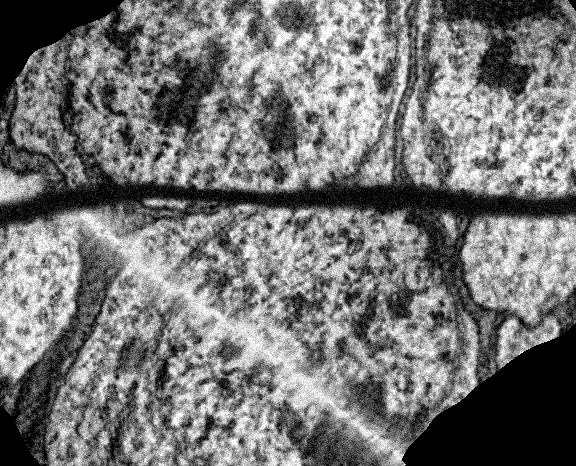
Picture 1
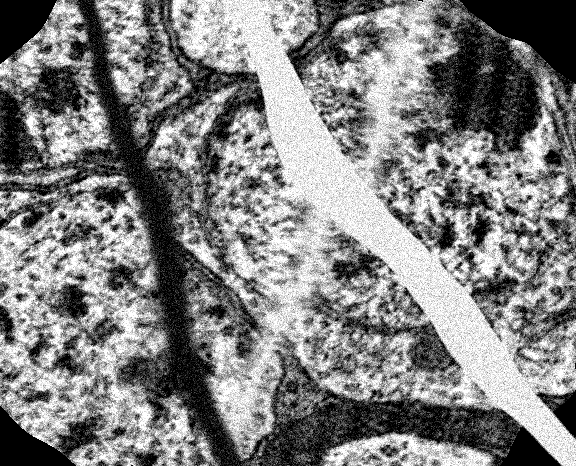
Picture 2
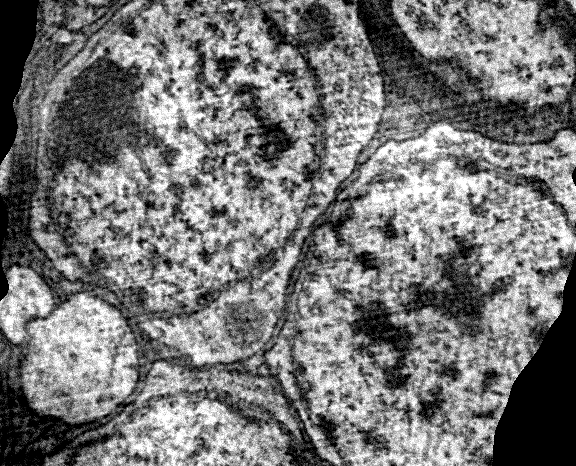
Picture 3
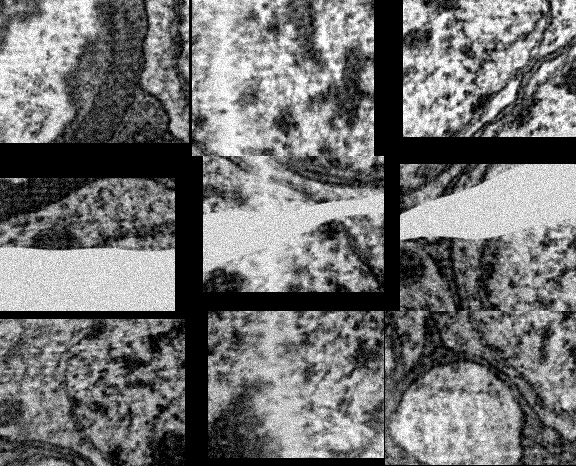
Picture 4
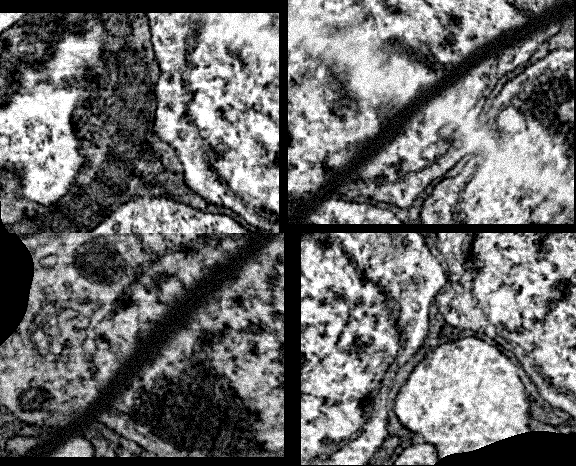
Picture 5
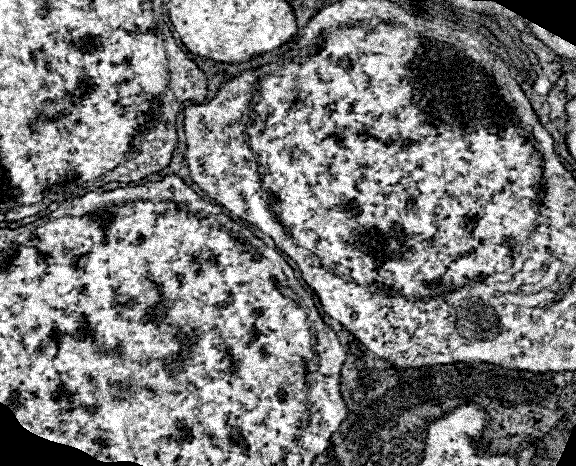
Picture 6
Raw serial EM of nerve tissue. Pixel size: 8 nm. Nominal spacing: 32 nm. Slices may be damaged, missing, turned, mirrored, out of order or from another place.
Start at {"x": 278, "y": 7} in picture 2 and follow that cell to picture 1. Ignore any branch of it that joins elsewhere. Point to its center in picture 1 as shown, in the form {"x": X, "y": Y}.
{"x": 528, "y": 250}

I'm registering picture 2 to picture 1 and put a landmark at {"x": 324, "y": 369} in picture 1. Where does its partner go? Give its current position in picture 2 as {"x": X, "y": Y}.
{"x": 436, "y": 123}

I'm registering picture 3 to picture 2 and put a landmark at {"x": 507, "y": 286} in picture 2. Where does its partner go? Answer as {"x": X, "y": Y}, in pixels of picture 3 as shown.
{"x": 267, "y": 16}

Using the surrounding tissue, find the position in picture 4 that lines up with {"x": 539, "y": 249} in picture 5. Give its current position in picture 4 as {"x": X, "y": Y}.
{"x": 554, "y": 287}

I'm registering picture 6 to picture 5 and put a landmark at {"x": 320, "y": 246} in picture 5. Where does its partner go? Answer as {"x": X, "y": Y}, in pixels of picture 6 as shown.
{"x": 279, "y": 197}

